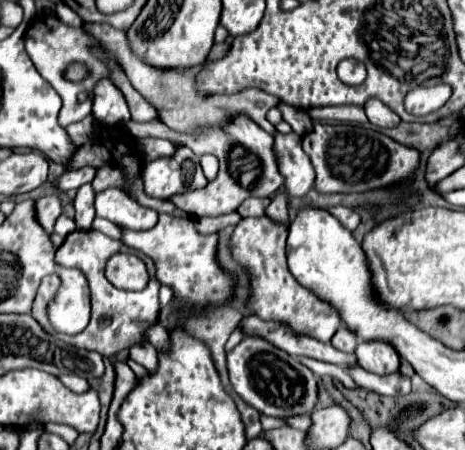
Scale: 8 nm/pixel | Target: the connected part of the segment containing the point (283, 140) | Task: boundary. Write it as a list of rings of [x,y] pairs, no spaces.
[[[277,133],[275,135],[275,151],[279,151],[279,155],[283,155],[283,177],[287,179],[285,187],[289,191],[289,195],[305,197],[315,185],[315,169],[313,169],[309,157],[305,155],[305,151],[301,149],[301,137],[295,133],[289,133],[289,135]]]

